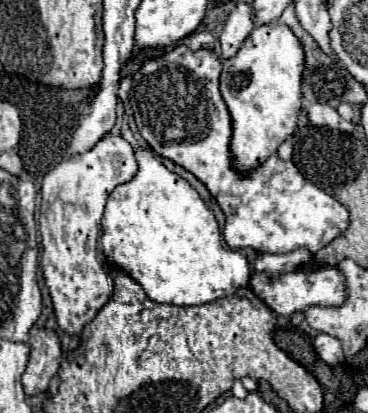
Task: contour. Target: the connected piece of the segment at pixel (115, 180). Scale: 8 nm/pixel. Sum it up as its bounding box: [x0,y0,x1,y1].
[41,134,137,336]

